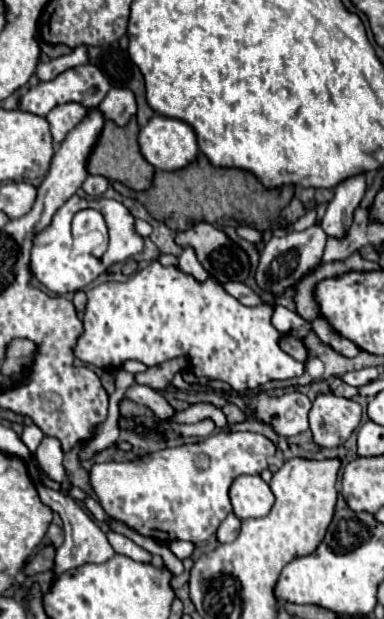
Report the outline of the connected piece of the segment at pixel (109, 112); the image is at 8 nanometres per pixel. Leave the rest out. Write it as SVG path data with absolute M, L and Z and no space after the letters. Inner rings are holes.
M111 89L107 97L101 101L99 111L103 113L105 119L113 121L117 127L125 127L127 121L135 115L137 105L135 97L129 89Z

